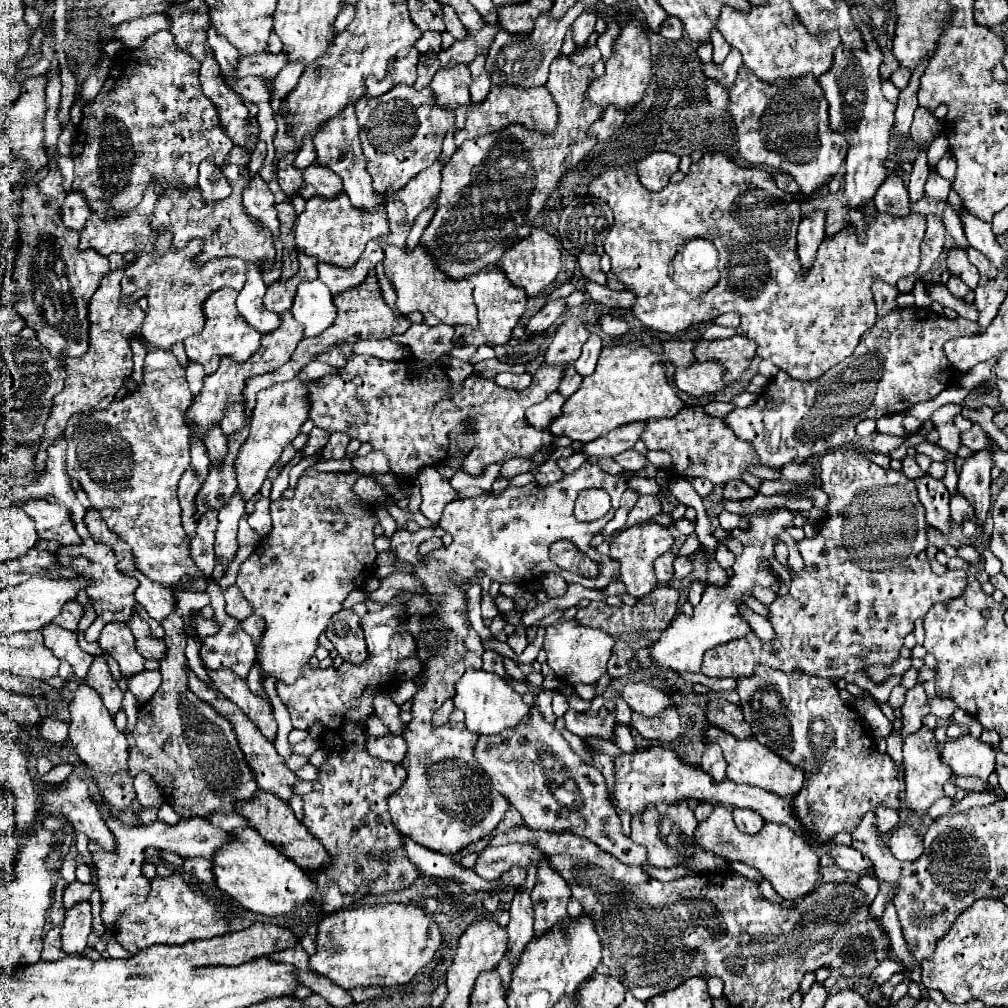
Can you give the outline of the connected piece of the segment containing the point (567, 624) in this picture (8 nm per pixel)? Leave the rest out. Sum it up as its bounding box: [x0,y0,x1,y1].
[544,619,612,683]

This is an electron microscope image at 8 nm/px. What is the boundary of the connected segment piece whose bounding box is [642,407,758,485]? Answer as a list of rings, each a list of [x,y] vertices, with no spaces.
[[[686,407],[673,418],[650,418],[642,441],[648,449],[668,449],[678,473],[706,477],[716,485],[722,485],[724,479],[740,479],[748,465],[758,463],[752,443],[736,439],[736,435],[724,427],[722,419],[708,417],[702,407]]]

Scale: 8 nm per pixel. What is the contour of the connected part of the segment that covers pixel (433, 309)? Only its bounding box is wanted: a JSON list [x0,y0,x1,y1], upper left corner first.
[384,243,478,329]

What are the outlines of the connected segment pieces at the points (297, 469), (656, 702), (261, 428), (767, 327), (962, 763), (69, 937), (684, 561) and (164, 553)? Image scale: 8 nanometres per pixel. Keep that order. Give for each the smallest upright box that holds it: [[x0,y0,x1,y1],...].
[[289,453,320,489],[622,681,672,717],[234,377,308,501],[588,153,926,379],[940,735,996,781],[62,901,92,955],[674,557,692,579],[64,351,204,591]]

